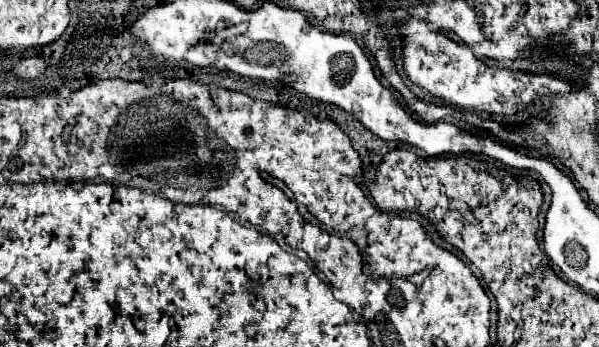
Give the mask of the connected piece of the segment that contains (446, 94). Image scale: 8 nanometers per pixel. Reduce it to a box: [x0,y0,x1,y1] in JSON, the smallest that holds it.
[404,17,570,115]

